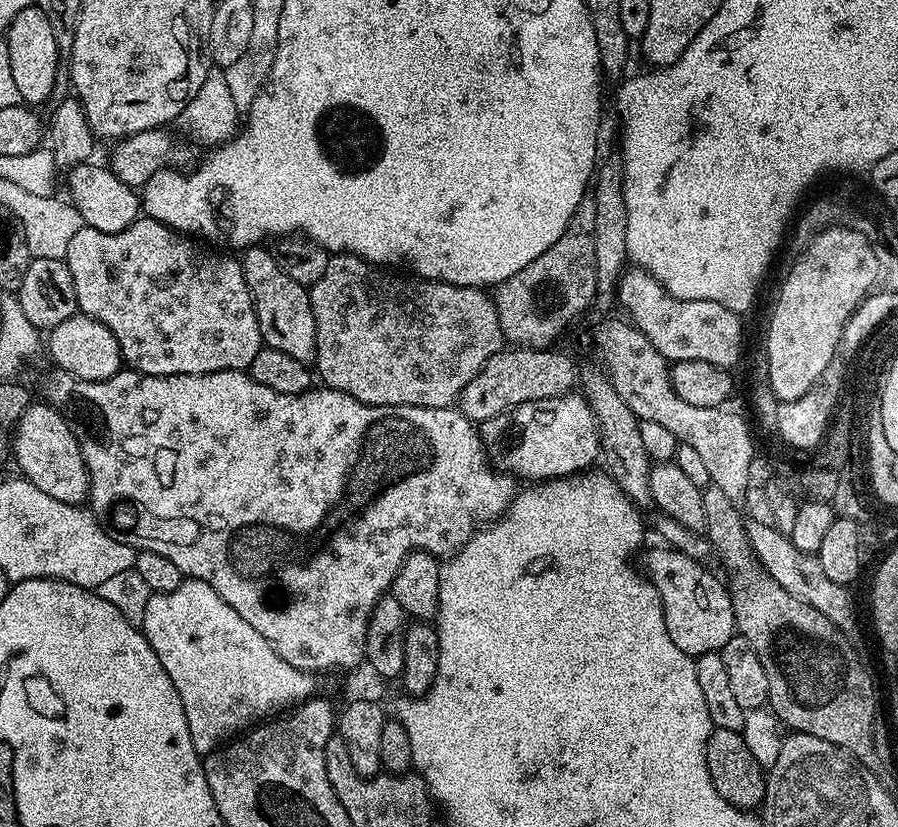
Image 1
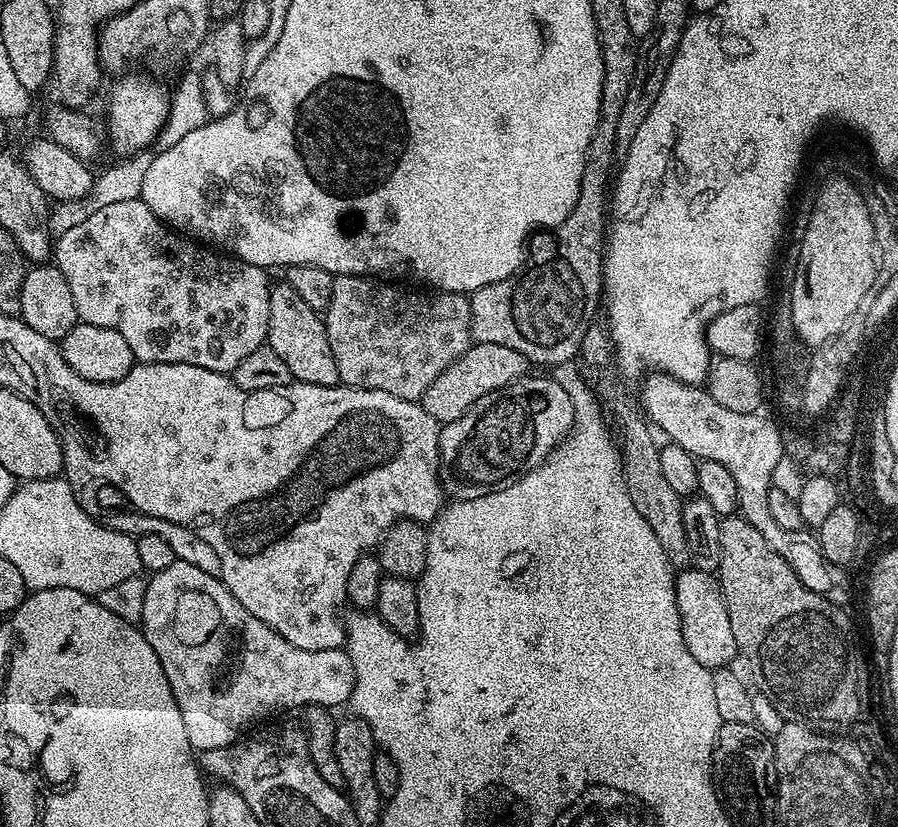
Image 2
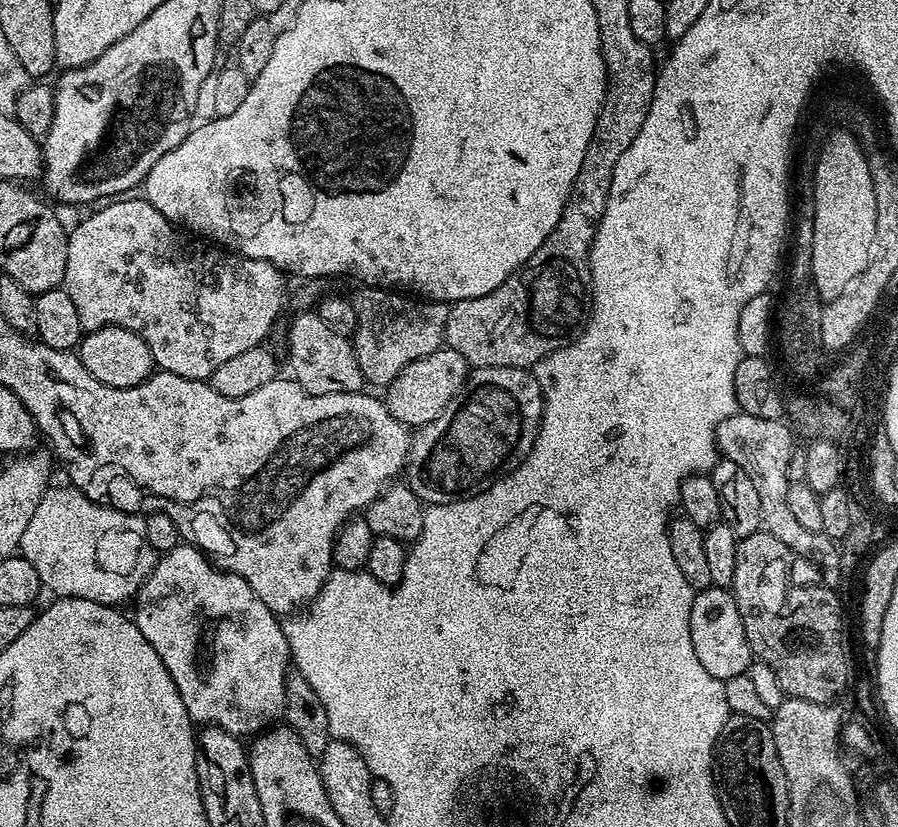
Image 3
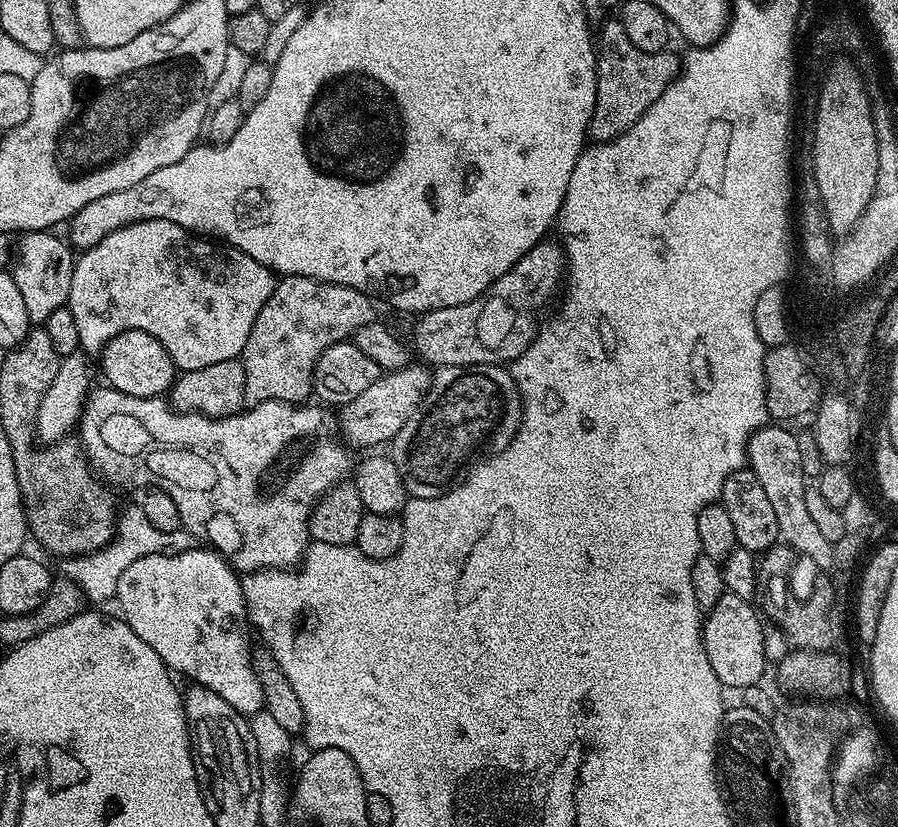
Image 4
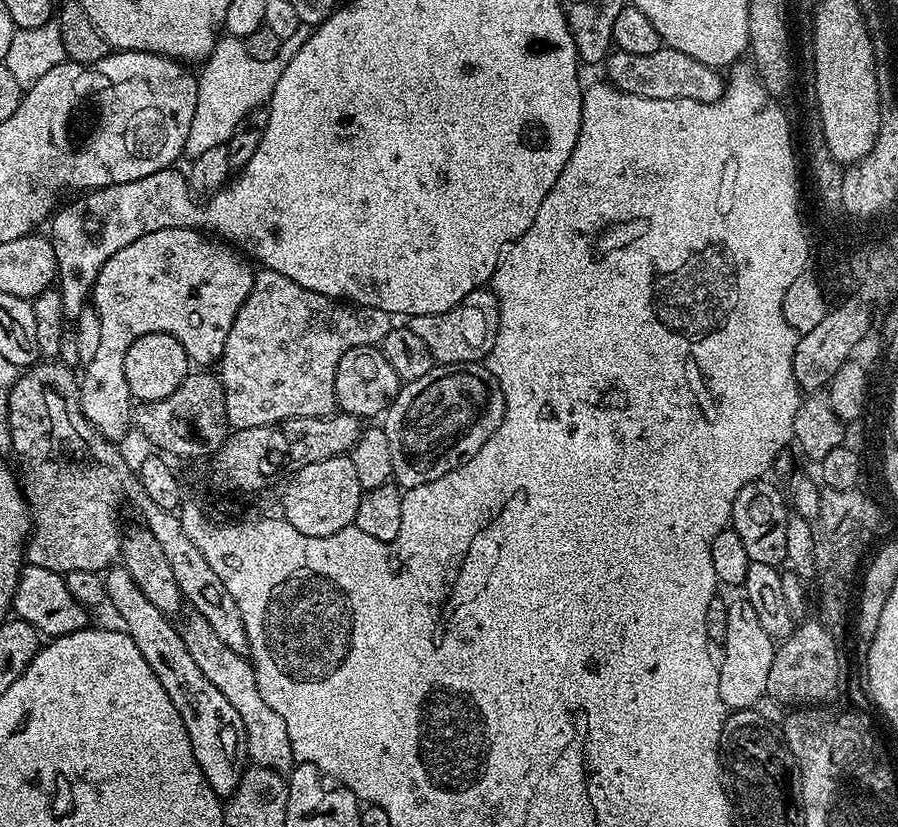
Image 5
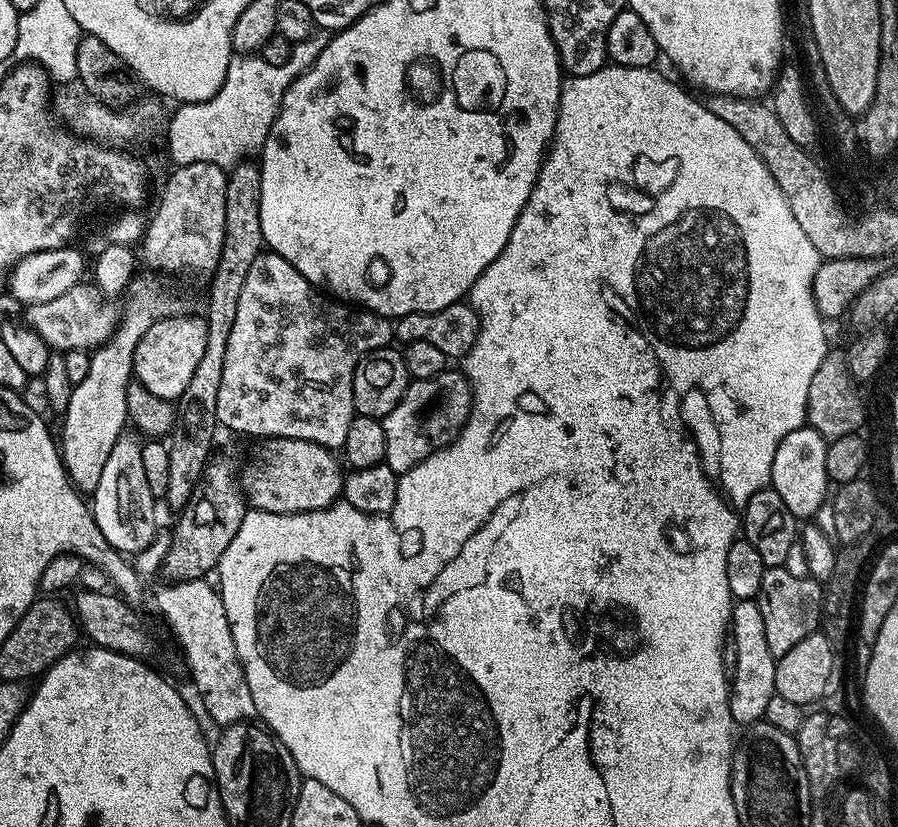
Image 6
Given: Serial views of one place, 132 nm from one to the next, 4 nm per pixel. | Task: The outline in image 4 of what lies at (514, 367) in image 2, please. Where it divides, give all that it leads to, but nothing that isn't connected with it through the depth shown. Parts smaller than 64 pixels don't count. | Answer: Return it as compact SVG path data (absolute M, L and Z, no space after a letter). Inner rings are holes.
M413 362L397 372L381 374L374 382L374 386L362 390L358 398L339 405L338 427L344 443L353 449L376 450L379 449L376 448L379 444L387 445L395 440L398 430L406 426L410 414L414 414L414 410L424 399L429 383L429 369L420 362Z

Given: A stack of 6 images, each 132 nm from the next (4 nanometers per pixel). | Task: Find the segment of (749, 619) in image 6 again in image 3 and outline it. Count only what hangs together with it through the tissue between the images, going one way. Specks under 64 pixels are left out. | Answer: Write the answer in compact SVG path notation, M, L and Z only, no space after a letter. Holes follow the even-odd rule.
M708 587L693 595L690 606L690 642L694 642L694 654L698 654L698 662L702 662L706 671L719 680L738 678L753 667L754 657L750 650L750 642L746 642L746 630L742 630L742 616L738 614L738 606L727 588Z

